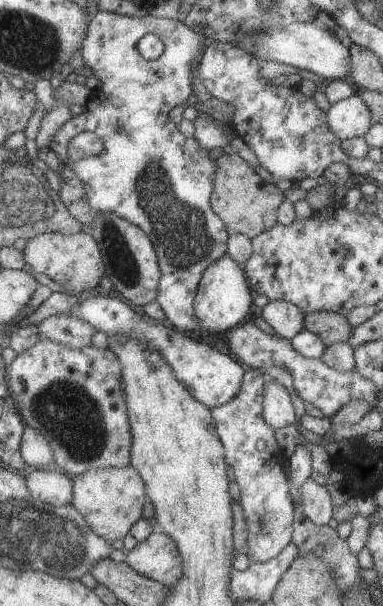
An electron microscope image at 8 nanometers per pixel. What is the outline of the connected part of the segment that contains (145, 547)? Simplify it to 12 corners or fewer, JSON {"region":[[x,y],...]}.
{"region":[[155,529],[126,552],[143,577],[171,587],[181,558]]}

